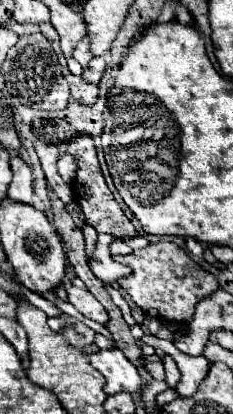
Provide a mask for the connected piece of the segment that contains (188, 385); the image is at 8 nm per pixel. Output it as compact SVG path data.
M145 334L138 342L139 346L146 344L160 348L164 354L174 358L174 362L178 364L178 368L182 372L182 380L176 386L178 396L190 398L196 394L196 390L198 390L200 382L206 378L208 366L210 366L210 362L204 356L188 356L188 354L180 352L170 340L160 340L160 338L150 336L150 334Z

